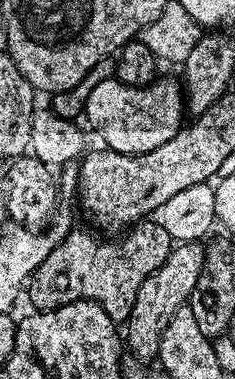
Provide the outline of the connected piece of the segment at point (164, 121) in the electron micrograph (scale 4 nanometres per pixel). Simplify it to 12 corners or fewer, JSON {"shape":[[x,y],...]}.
{"shape":[[116,79],[85,116],[112,152],[140,156],[185,124],[180,81]]}

